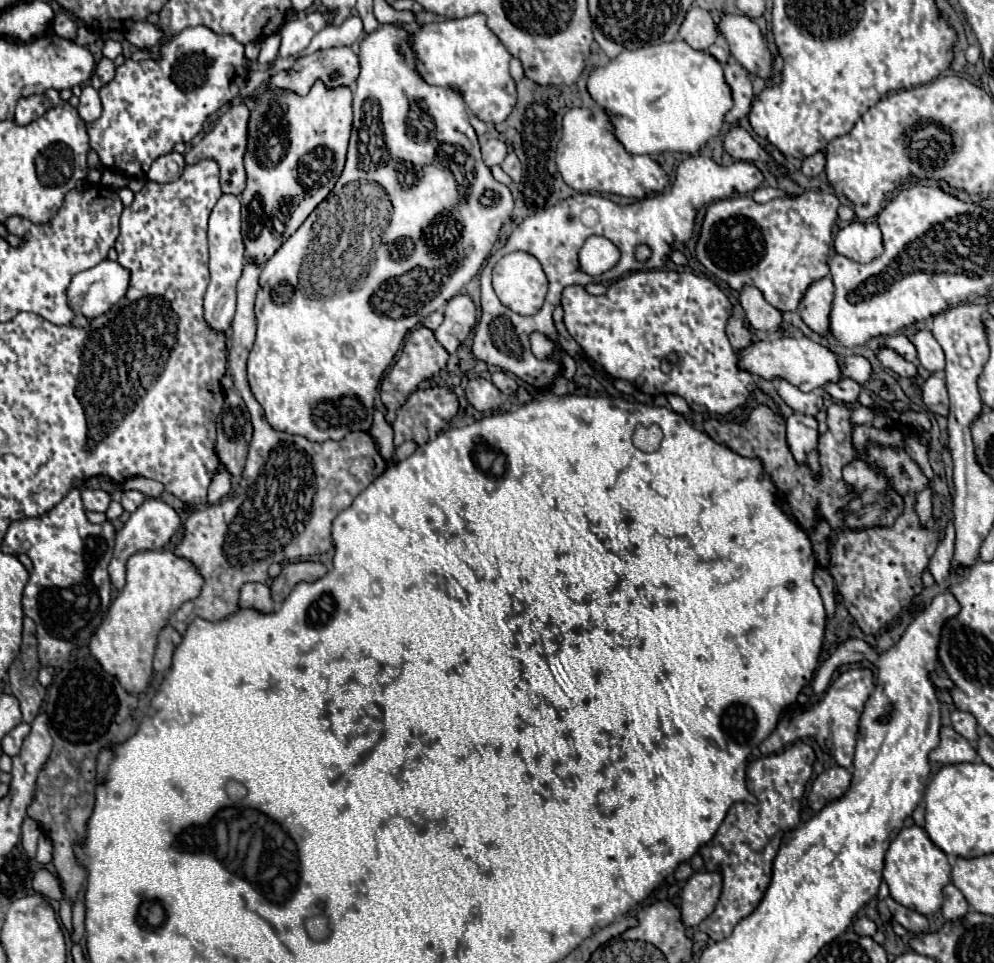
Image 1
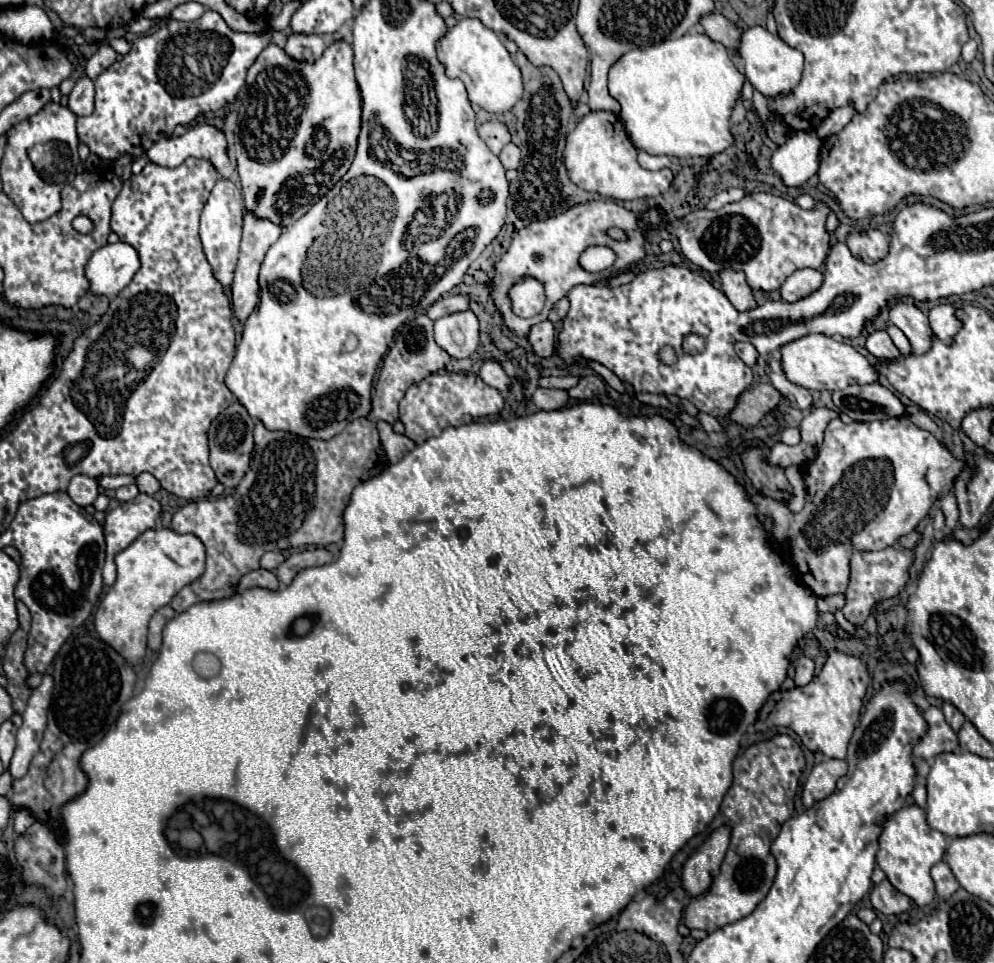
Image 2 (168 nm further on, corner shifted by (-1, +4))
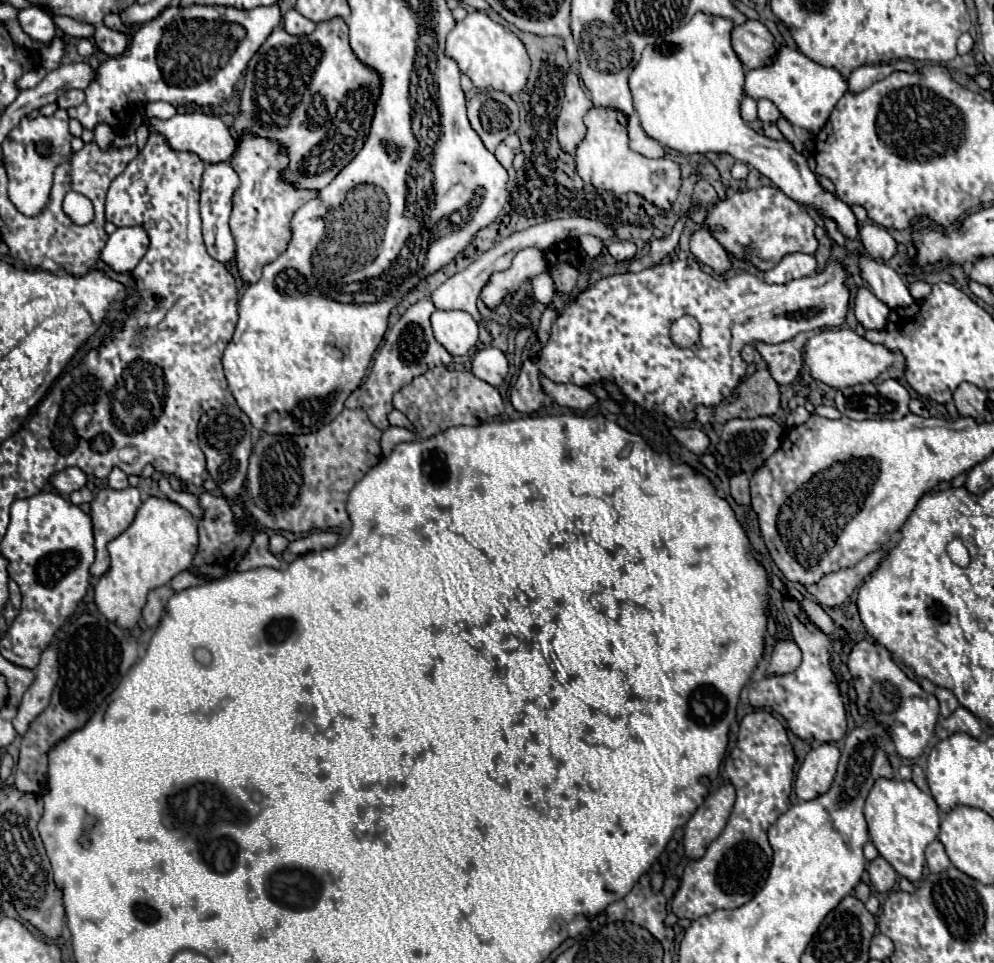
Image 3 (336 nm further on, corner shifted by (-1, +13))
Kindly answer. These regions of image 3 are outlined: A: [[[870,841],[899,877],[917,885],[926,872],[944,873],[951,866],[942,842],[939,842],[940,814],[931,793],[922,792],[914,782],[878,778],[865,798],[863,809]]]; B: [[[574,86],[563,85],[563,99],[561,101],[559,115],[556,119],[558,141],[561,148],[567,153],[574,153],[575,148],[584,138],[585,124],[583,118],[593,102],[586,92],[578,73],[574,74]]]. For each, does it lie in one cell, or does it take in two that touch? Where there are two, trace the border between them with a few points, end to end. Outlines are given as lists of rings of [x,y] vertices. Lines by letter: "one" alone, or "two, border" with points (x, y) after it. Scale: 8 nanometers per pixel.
A: two, border (936, 838), (924, 850), (926, 871)
B: one

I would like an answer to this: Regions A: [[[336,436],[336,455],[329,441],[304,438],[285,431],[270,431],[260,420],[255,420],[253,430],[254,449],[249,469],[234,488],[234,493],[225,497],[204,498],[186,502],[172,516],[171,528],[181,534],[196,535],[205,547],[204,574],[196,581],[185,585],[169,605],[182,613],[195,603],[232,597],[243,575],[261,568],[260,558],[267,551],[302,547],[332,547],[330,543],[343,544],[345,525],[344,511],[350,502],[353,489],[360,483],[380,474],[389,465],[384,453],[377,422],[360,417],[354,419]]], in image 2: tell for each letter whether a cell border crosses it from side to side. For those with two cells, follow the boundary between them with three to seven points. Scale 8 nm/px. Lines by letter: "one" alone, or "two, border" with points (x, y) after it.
A: one

